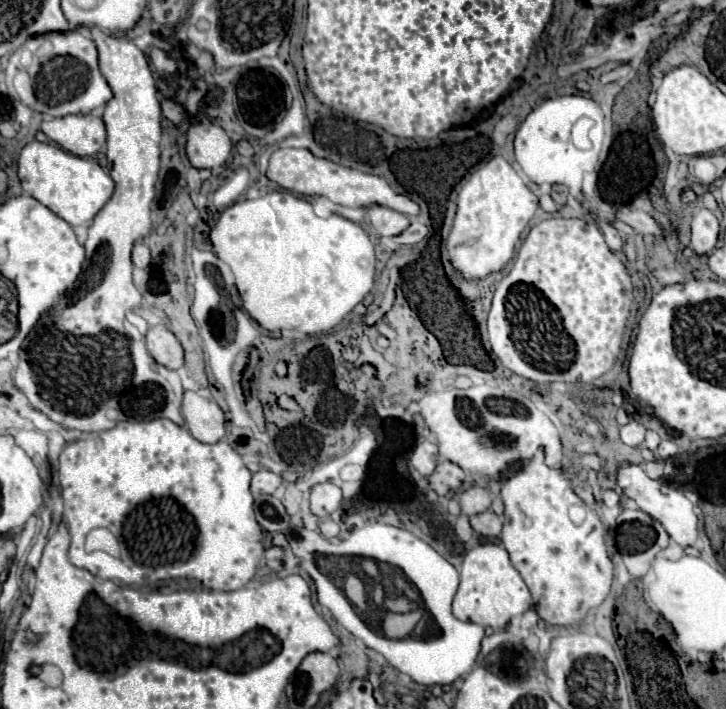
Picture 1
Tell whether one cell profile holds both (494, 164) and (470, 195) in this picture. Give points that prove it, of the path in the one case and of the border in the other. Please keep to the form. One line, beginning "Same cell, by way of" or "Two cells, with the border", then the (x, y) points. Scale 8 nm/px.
Same cell, by way of (476, 177)

